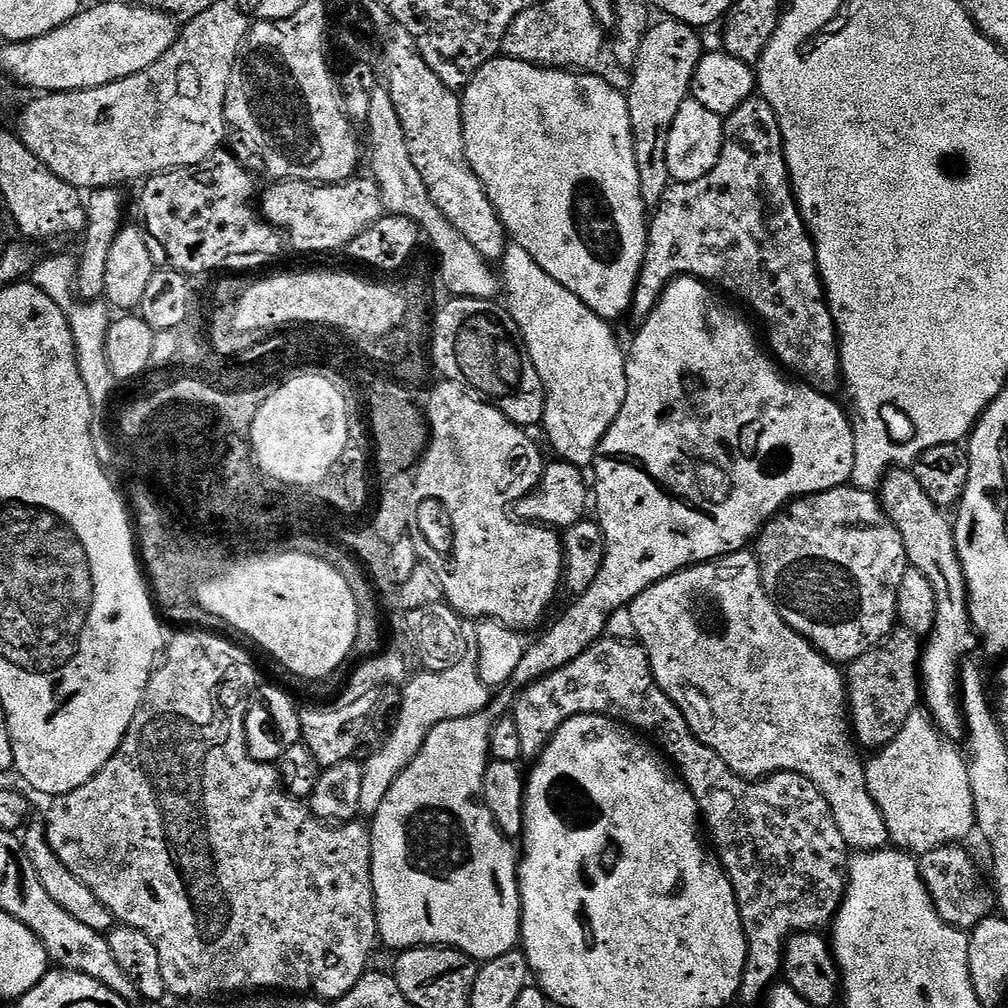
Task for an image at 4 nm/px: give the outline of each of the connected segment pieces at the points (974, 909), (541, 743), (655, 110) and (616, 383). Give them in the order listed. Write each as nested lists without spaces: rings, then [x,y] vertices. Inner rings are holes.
[[[953,842],[944,844],[940,848],[935,848],[923,853],[919,857],[920,876],[924,879],[924,885],[928,887],[928,893],[932,896],[932,904],[938,910],[938,914],[950,926],[961,930],[971,930],[979,926],[984,919],[991,917],[997,911],[997,895],[993,885],[980,873],[978,865],[972,861],[970,853],[959,843]]]
[[[601,638],[585,652],[578,654],[574,662],[529,684],[519,695],[520,701],[516,704],[514,719],[521,742],[521,757],[525,761],[535,761],[551,742],[552,735],[575,716],[619,718],[629,728],[659,745],[690,794],[694,794],[711,847],[734,886],[748,943],[748,957],[738,993],[739,1003],[756,1004],[759,1000],[761,1003],[773,985],[781,979],[784,971],[784,946],[790,937],[797,932],[820,932],[827,929],[835,921],[840,904],[844,901],[850,849],[818,786],[814,786],[810,778],[793,772],[776,772],[773,776],[765,776],[759,780],[746,780],[730,770],[730,766],[726,766],[720,755],[710,750],[710,746],[706,746],[692,733],[682,710],[678,710],[674,701],[656,684],[648,653],[636,642]]]
[[[671,18],[649,27],[632,67],[634,76],[626,90],[632,136],[635,138],[635,162],[638,163],[641,196],[645,205],[659,203],[671,183],[666,163],[667,139],[674,117],[682,102],[689,97],[694,70],[704,53],[704,46],[691,25]]]
[[[513,243],[511,247],[509,247],[507,251],[505,251],[504,259],[502,261],[502,267],[504,267],[504,274],[502,272],[502,292],[504,296],[505,294],[508,295],[508,300],[506,299],[506,307],[509,314],[511,314],[511,316],[514,318],[514,322],[516,323],[516,325],[518,325],[520,328],[520,336],[524,340],[525,346],[528,347],[530,358],[532,359],[532,361],[534,362],[534,366],[538,370],[538,374],[542,378],[542,382],[544,383],[544,393],[548,395],[546,410],[544,411],[543,427],[545,428],[545,430],[547,429],[546,432],[548,434],[548,438],[553,448],[557,451],[556,454],[559,459],[569,461],[570,463],[576,464],[583,468],[589,467],[595,461],[595,451],[597,445],[600,444],[601,439],[605,436],[606,430],[608,430],[610,426],[614,423],[614,421],[616,421],[617,414],[621,412],[622,404],[625,401],[626,394],[628,393],[628,370],[626,367],[625,349],[620,349],[620,344],[618,341],[616,341],[615,334],[612,333],[613,325],[609,323],[609,321],[602,319],[598,314],[594,314],[594,310],[590,310],[588,307],[586,307],[586,305],[584,305],[582,301],[579,300],[575,294],[573,294],[573,292],[571,292],[570,290],[566,290],[566,286],[562,286],[558,282],[554,282],[554,278],[550,278],[550,274],[546,274],[546,270],[542,270],[542,266],[538,266],[538,262],[534,262],[534,258],[530,258],[530,254],[526,254],[526,250],[522,250],[522,246],[518,246],[517,244]]]

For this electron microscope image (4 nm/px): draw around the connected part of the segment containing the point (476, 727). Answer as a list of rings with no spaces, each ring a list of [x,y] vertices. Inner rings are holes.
[[[477,714],[466,718],[454,718],[434,726],[426,738],[420,753],[410,762],[410,766],[390,786],[382,806],[370,820],[372,838],[372,889],[376,899],[376,926],[378,936],[395,950],[407,950],[421,946],[447,946],[458,948],[477,962],[493,960],[517,947],[520,935],[520,877],[518,875],[518,848],[511,839],[500,831],[496,819],[484,804],[484,775],[490,763],[490,751],[494,720],[488,714]]]

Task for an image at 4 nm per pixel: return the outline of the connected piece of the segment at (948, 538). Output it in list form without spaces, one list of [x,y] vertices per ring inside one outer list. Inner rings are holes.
[[[900,466],[893,467],[883,477],[880,486],[878,499],[884,506],[884,513],[892,519],[892,525],[896,527],[898,534],[902,534],[909,565],[924,575],[930,586],[934,586],[936,621],[932,635],[927,637],[923,645],[918,665],[922,681],[922,704],[941,733],[956,742],[966,732],[964,713],[961,711],[961,693],[958,691],[961,665],[965,659],[963,656],[978,644],[978,636],[968,613],[968,587],[956,549],[956,529],[953,521],[944,517],[947,516],[945,509],[935,504],[926,490],[922,490],[912,471]]]

